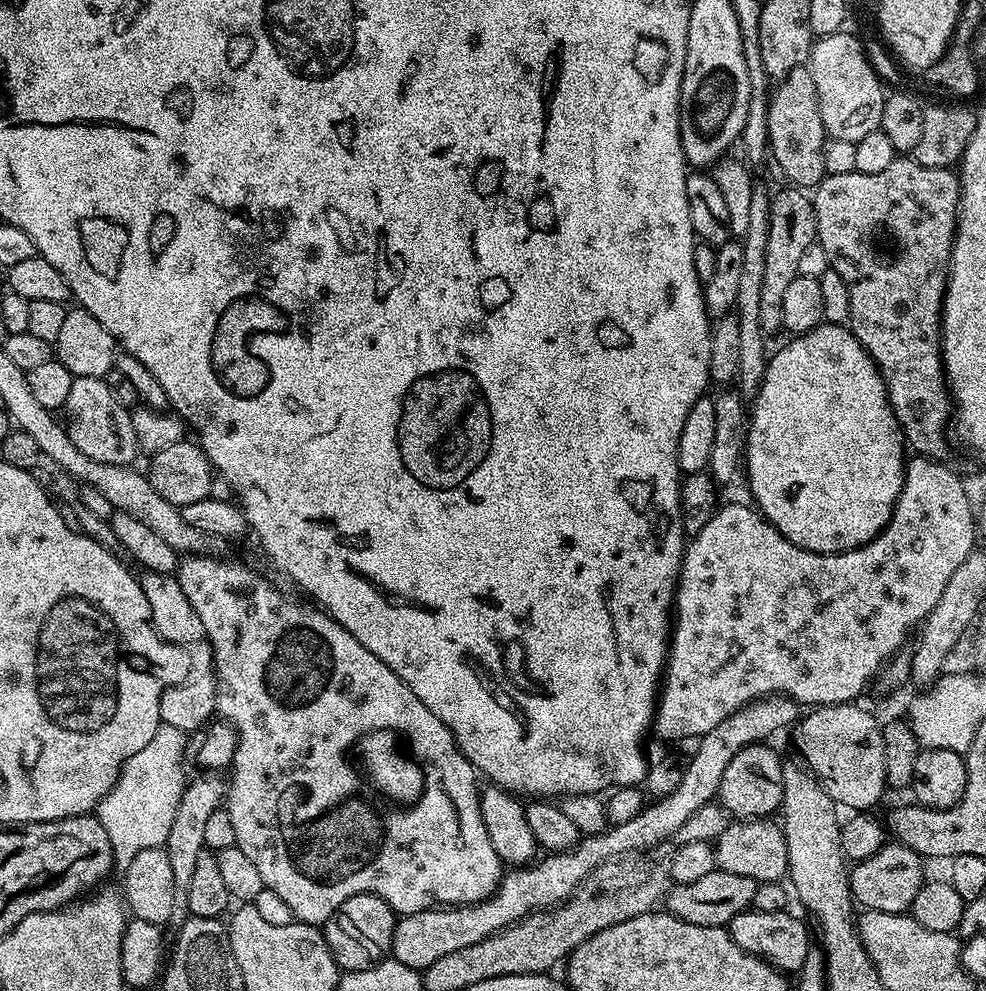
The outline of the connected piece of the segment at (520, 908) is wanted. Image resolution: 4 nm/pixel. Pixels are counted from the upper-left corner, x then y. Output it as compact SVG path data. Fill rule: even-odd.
M779 694L766 696L754 700L750 704L745 704L743 708L730 714L730 718L718 722L718 726L714 726L714 730L710 730L695 741L696 753L691 753L688 765L683 770L684 776L681 779L681 784L668 796L653 799L651 801L653 804L649 808L648 805L641 807L639 814L630 818L630 822L611 825L596 836L584 836L580 843L573 848L568 848L565 852L554 852L545 855L543 857L545 860L540 858L533 863L516 866L505 871L501 875L500 885L485 900L479 900L476 904L461 904L459 906L433 906L409 916L400 916L396 921L392 939L391 959L402 962L402 966L410 966L417 970L429 968L432 963L438 962L438 958L443 958L445 954L454 954L454 950L462 950L462 946L474 946L474 942L480 942L482 938L503 928L509 928L511 924L518 923L523 916L551 908L559 904L560 901L567 900L572 891L600 864L605 864L606 861L613 858L623 857L625 854L636 854L641 850L655 849L657 844L669 839L667 836L675 837L681 826L690 818L690 814L694 814L702 806L717 799L722 774L726 770L726 766L730 766L730 758L734 758L734 754L738 754L740 748L746 747L747 744L767 741L772 738L768 736L782 731L783 728L791 729L801 719L801 716L802 712L796 701Z

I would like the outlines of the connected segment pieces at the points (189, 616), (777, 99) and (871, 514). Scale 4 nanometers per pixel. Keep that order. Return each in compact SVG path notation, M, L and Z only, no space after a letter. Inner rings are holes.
M146 570L138 579L150 605L152 625L158 630L159 636L171 644L181 645L183 651L187 653L187 677L182 683L168 687L159 700L161 721L185 732L191 732L200 726L202 728L213 717L216 707L216 678L212 664L212 648L205 638L202 620L194 613L194 608L183 593L175 575Z
M811 67L790 70L784 80L771 89L768 102L768 146L780 172L789 185L801 190L815 189L824 179L824 140L826 133L818 110L818 86L814 86Z
M822 322L808 332L801 332L791 337L785 348L774 351L767 357L765 376L760 389L750 404L750 419L747 421L748 441L744 443L743 463L748 468L748 488L752 491L755 507L764 519L770 521L781 534L794 546L805 548L811 552L848 552L852 548L860 548L868 544L890 522L892 512L896 509L898 494L904 481L904 465L906 463L906 441L900 431L900 423L888 401L888 391L884 385L878 366L870 358L870 354L858 342L851 327L843 324Z

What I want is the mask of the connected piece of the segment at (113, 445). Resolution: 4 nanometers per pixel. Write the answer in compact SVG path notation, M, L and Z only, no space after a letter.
M77 376L70 386L70 398L66 405L66 427L70 442L99 464L131 465L138 456L134 438L134 422L129 409L123 408L114 398L107 379Z

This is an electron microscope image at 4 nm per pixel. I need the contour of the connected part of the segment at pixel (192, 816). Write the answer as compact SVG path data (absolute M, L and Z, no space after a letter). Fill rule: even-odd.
M207 770L199 773L187 781L182 802L178 802L178 810L174 814L174 822L170 826L170 838L166 838L163 849L170 858L170 867L174 873L174 910L172 911L171 923L179 926L188 920L188 902L186 892L190 890L190 877L198 858L204 853L204 832L206 821L210 814L214 814L216 808L221 807L226 796L226 780L223 775Z

